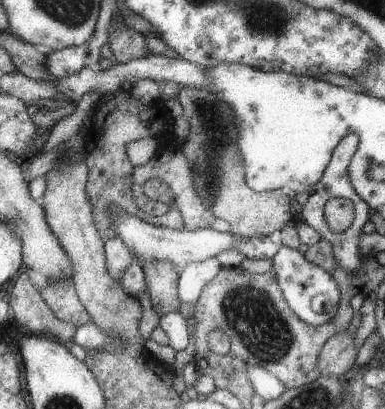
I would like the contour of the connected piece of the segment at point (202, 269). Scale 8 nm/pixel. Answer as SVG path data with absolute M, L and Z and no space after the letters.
M215 256L200 262L186 263L177 280L177 295L180 302L196 305L204 285L218 274L221 265Z

